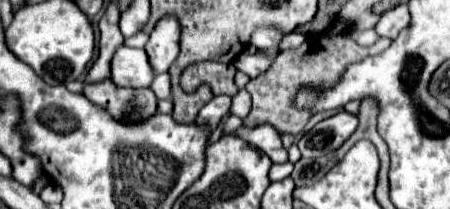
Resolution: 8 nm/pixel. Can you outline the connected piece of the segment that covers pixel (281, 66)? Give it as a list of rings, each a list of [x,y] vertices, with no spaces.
[[[341,32],[341,34],[331,34],[331,36],[319,34],[295,50],[283,50],[265,74],[249,80],[249,84],[245,86],[245,90],[253,96],[253,106],[251,106],[249,116],[243,120],[243,126],[253,128],[261,124],[271,124],[275,130],[279,130],[279,134],[297,136],[303,130],[303,126],[307,124],[307,120],[311,118],[309,112],[295,110],[291,106],[293,94],[299,90],[299,86],[303,82],[307,86],[331,86],[333,82],[341,78],[347,64],[359,62],[367,56],[375,56],[383,52],[389,44],[391,40],[377,40],[377,44],[365,48],[365,46],[359,46],[355,40],[351,40],[347,32]]]

